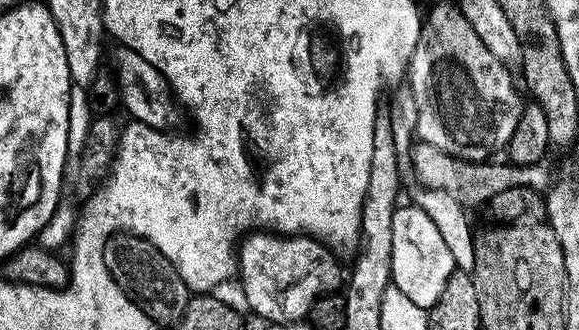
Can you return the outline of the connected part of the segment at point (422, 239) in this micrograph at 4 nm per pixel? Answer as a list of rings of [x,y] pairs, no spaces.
[[[416,205],[398,206],[391,221],[391,283],[398,291],[407,293],[410,301],[423,308],[431,308],[439,301],[443,285],[454,270],[451,252],[439,234],[435,221]]]

